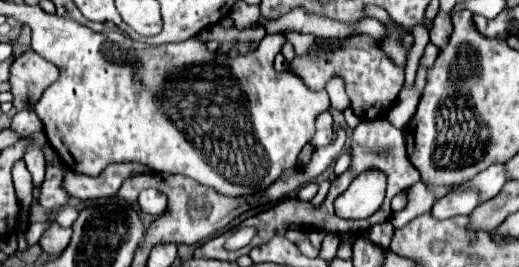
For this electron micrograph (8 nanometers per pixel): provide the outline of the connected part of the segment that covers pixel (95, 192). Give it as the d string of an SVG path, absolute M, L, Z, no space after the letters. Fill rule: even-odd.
M111 164L100 175L91 177L74 172L72 168L67 167L64 170L64 186L72 198L80 198L80 200L106 198L106 196L114 196L128 176L149 172L152 171L139 164Z

